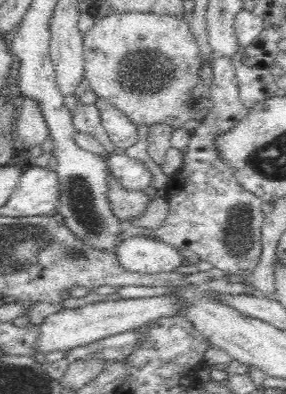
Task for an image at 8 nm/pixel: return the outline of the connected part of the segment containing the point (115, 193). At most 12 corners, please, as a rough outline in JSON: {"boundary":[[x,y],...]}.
{"boundary":[[109,169],[110,209],[123,224],[148,208],[144,192],[123,188]]}

